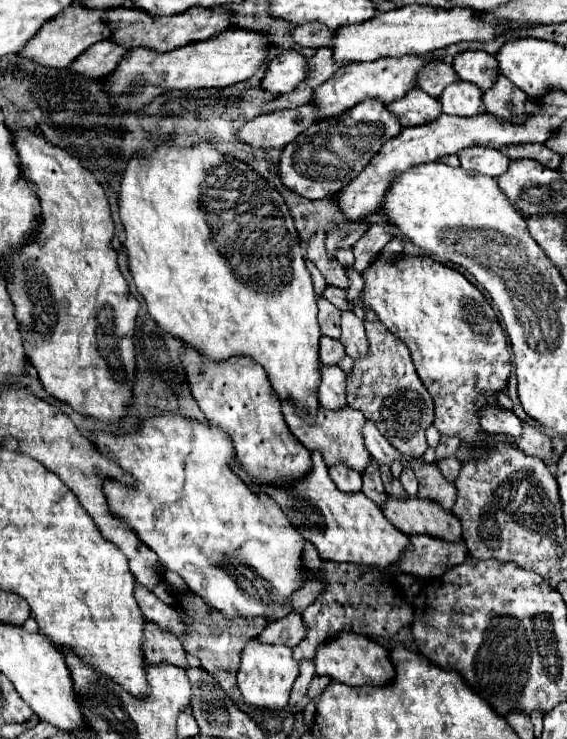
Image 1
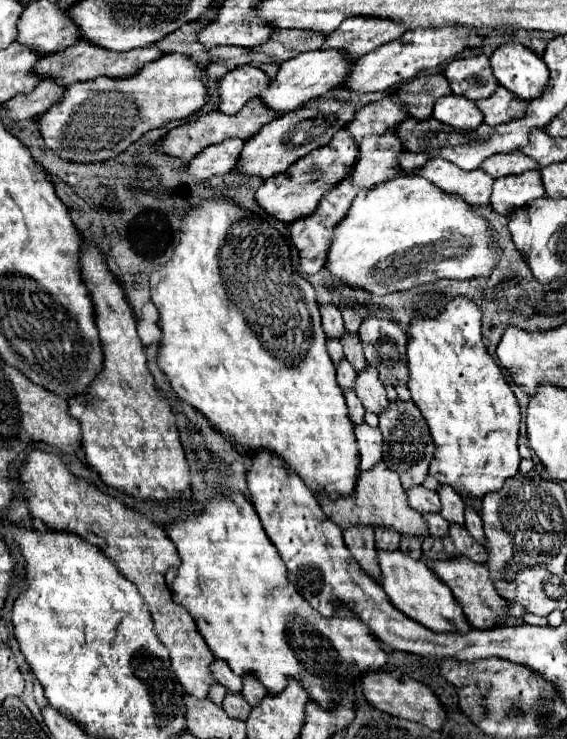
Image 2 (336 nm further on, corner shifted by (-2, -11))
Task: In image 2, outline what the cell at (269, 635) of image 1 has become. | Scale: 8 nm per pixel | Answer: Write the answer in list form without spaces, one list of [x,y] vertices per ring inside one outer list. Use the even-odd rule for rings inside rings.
[[[245,674],[245,676],[243,676],[243,692],[241,692],[241,694],[245,696],[245,700],[247,700],[249,704],[257,704],[257,700],[261,700],[261,698],[267,694],[267,690],[265,690],[265,686],[259,682],[257,676]]]

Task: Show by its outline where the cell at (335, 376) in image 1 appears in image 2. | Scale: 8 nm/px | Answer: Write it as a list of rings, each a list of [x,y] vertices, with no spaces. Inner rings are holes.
[[[363,422],[353,428],[353,434],[355,434],[357,446],[359,446],[359,458],[361,458],[359,468],[371,468],[373,464],[377,464],[377,460],[381,460],[383,436],[381,436],[379,428],[373,428],[367,422]]]

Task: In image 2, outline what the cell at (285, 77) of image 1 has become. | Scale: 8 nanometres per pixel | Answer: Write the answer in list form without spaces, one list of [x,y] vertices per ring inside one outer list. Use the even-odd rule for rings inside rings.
[[[249,64],[227,72],[219,80],[219,110],[225,114],[237,114],[247,102],[261,96],[269,82],[271,78],[261,68]]]

